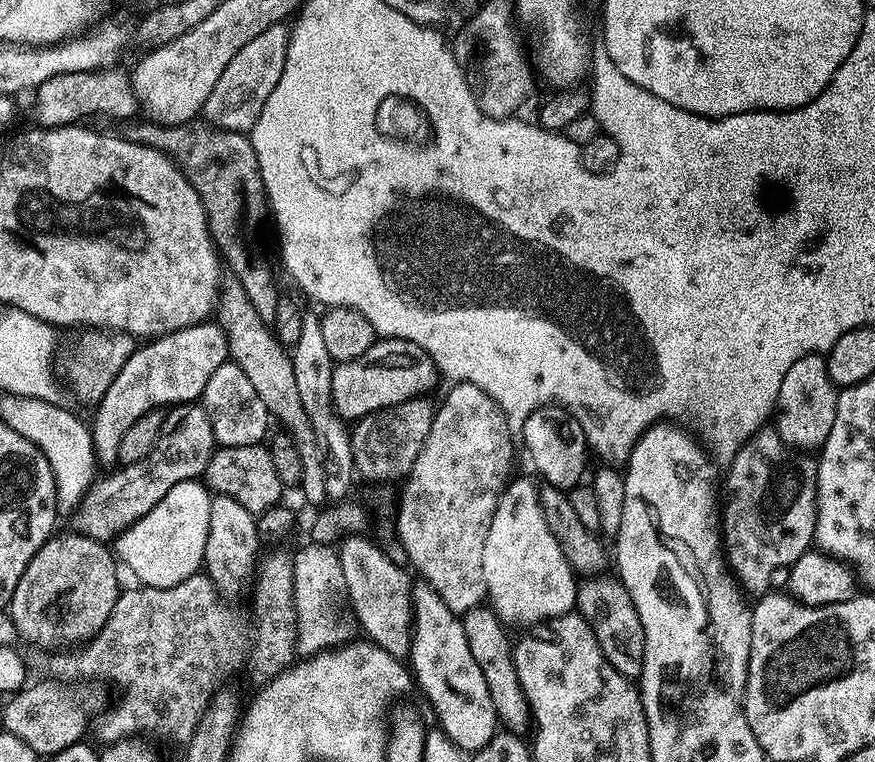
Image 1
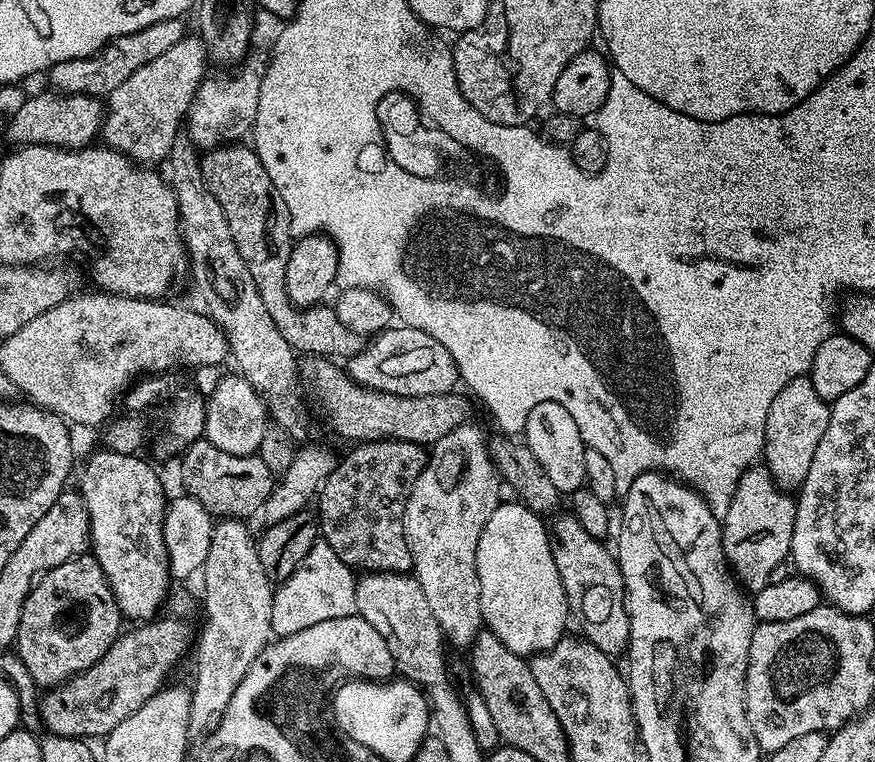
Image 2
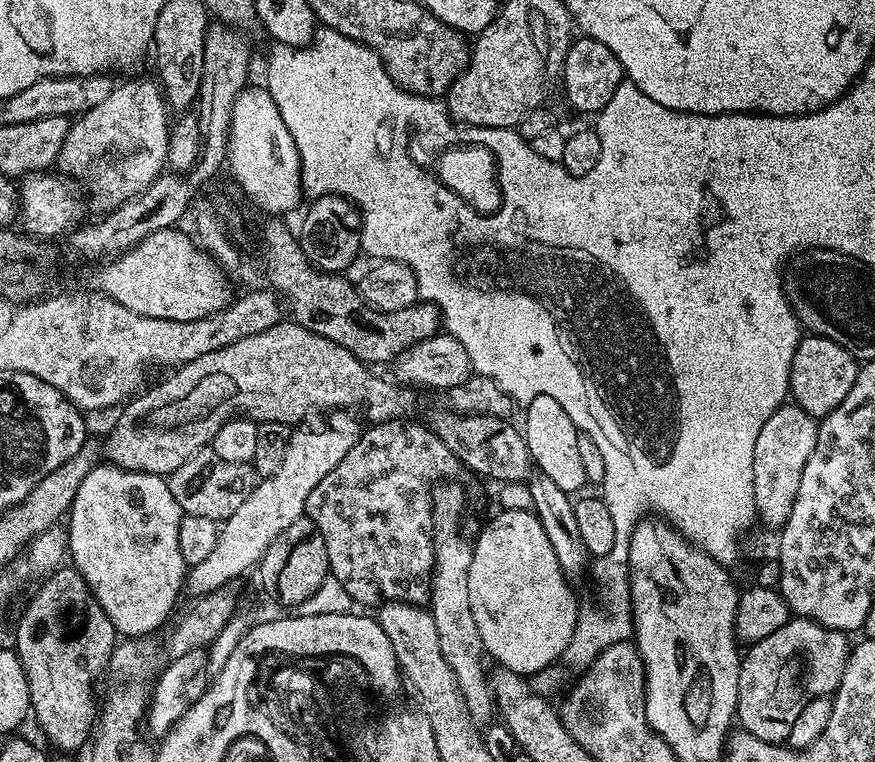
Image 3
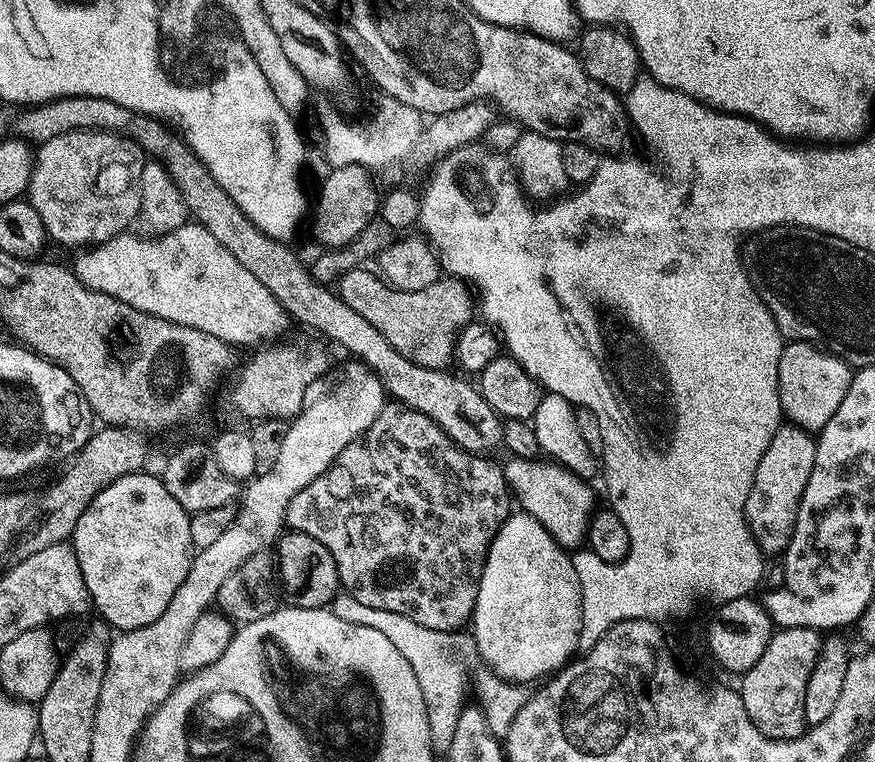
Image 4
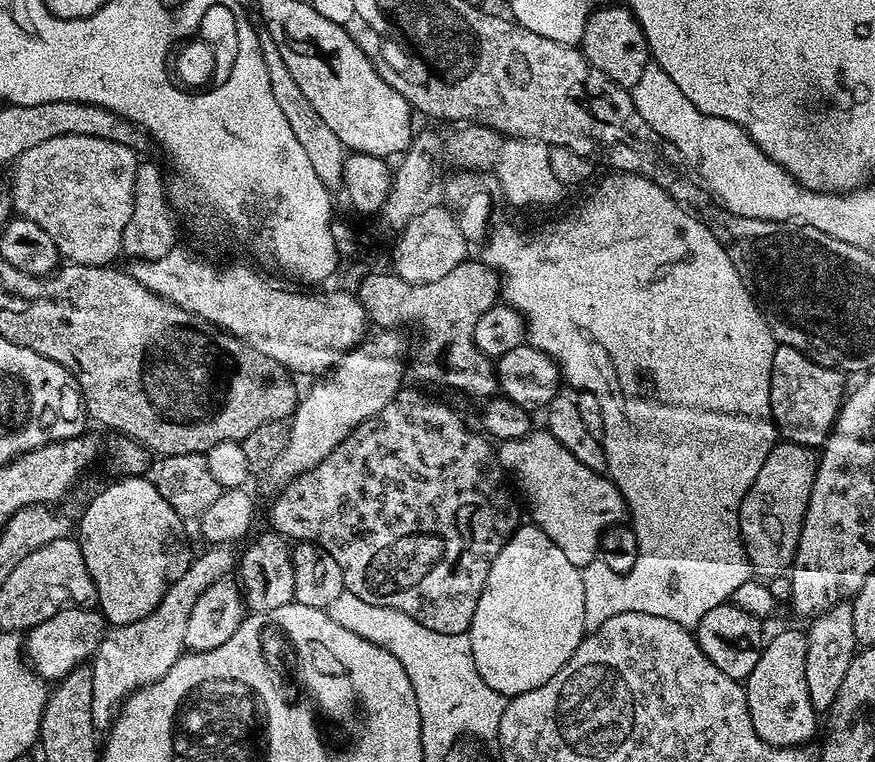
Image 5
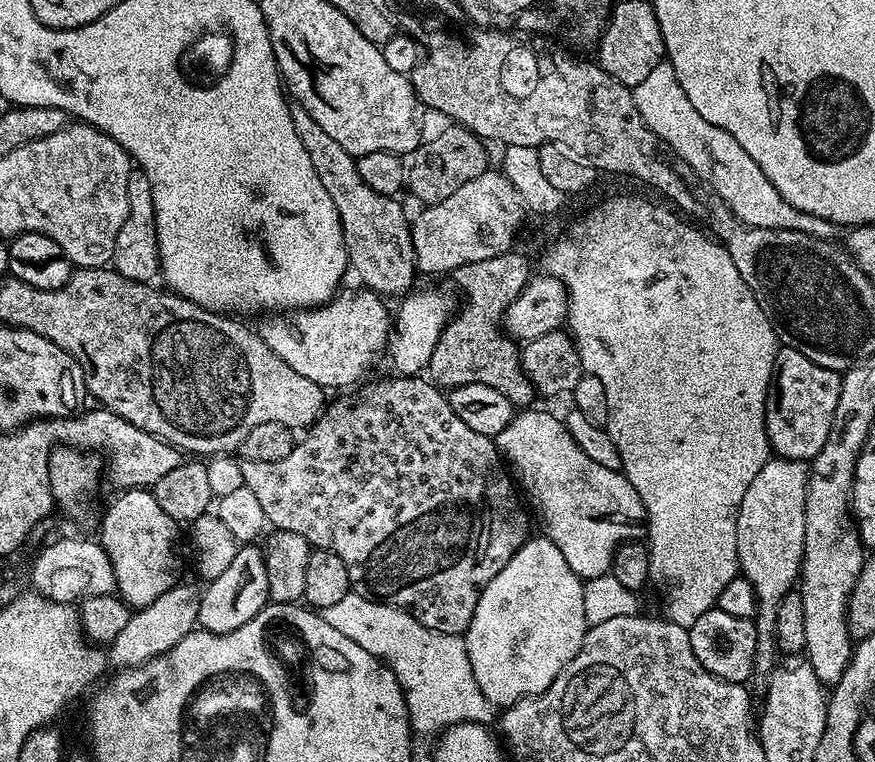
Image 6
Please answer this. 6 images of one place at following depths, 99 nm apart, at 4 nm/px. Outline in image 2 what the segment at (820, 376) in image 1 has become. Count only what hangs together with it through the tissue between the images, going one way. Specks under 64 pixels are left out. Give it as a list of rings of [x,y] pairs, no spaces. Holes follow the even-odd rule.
[[[807,375],[794,377],[790,382],[786,382],[786,386],[782,386],[782,390],[778,390],[766,414],[762,460],[768,473],[776,479],[781,488],[799,489],[806,474],[810,474],[814,450],[818,450],[818,442],[822,442],[822,434],[826,434],[826,426],[830,426],[831,413],[829,401],[814,394],[814,386]]]

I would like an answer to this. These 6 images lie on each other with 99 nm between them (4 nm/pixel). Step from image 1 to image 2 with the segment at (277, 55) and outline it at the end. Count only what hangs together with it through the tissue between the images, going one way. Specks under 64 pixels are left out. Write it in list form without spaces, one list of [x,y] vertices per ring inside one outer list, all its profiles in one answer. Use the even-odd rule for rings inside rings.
[[[257,50],[249,51],[233,76],[206,78],[194,94],[188,106],[186,129],[197,149],[207,150],[239,141],[253,131],[258,114],[258,98],[262,90],[262,78],[268,69],[269,57]]]

